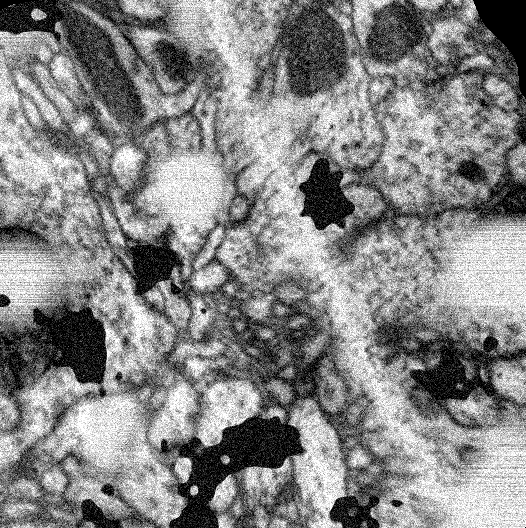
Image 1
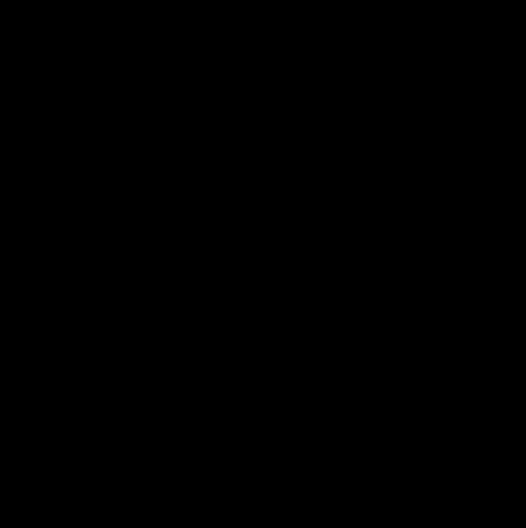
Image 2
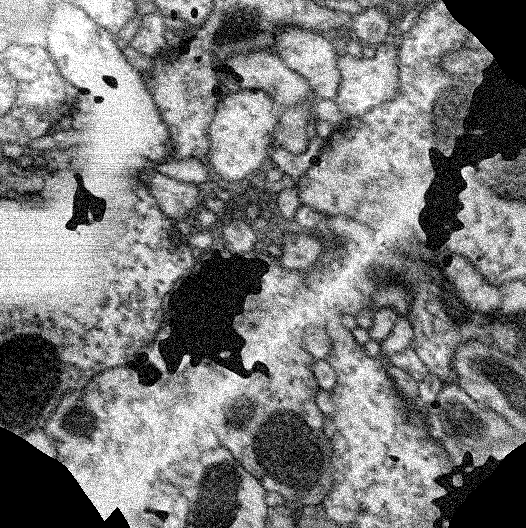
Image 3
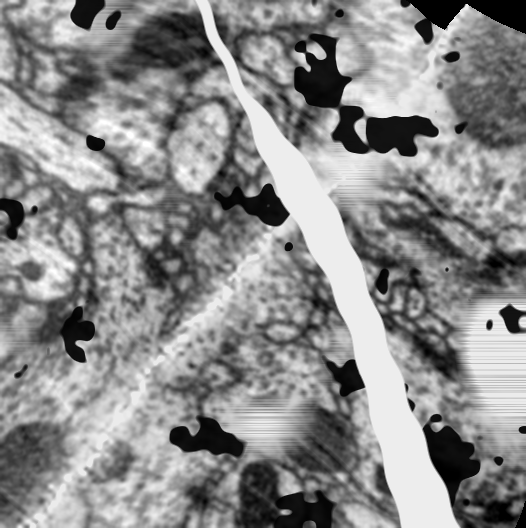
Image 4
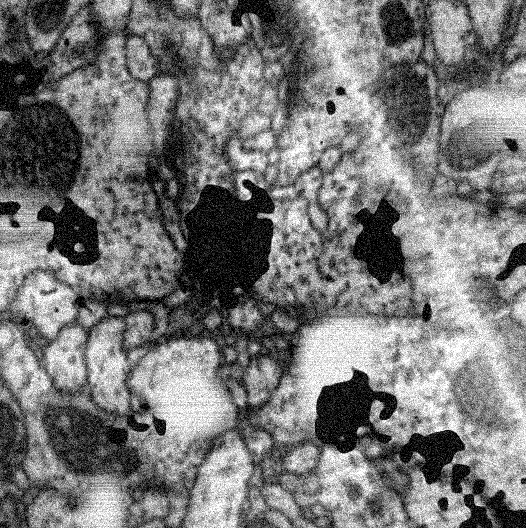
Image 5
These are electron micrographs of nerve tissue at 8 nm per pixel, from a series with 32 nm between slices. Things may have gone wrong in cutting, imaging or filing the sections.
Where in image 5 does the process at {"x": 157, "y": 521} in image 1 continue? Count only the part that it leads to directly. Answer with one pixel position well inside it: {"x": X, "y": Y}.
{"x": 65, "y": 361}

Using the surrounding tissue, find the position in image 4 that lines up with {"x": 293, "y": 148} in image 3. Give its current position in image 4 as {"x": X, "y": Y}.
{"x": 249, "y": 146}

